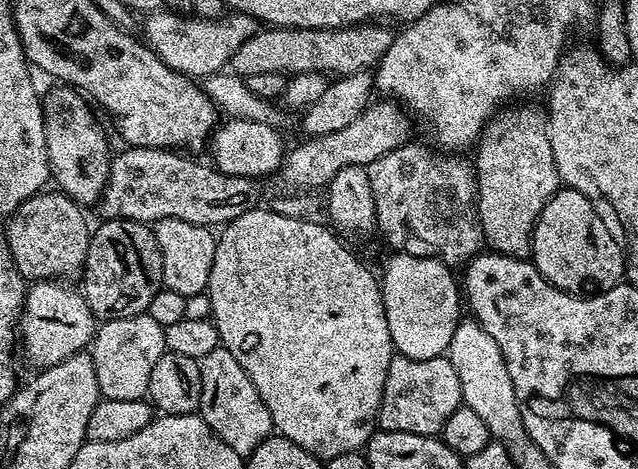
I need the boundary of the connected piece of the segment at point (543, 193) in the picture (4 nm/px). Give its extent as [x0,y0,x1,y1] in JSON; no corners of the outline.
[473,110,561,256]

